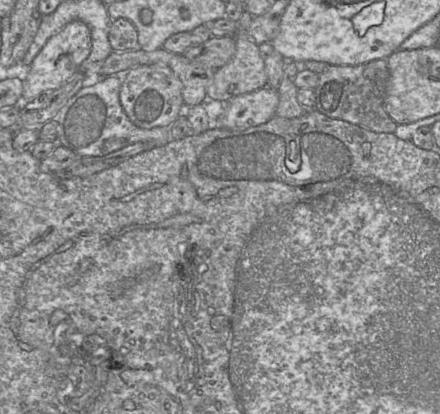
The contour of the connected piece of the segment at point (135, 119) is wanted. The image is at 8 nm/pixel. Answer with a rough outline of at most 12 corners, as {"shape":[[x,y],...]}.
{"shape":[[167,65],[124,74],[119,98],[142,129],[170,127],[186,109]]}

